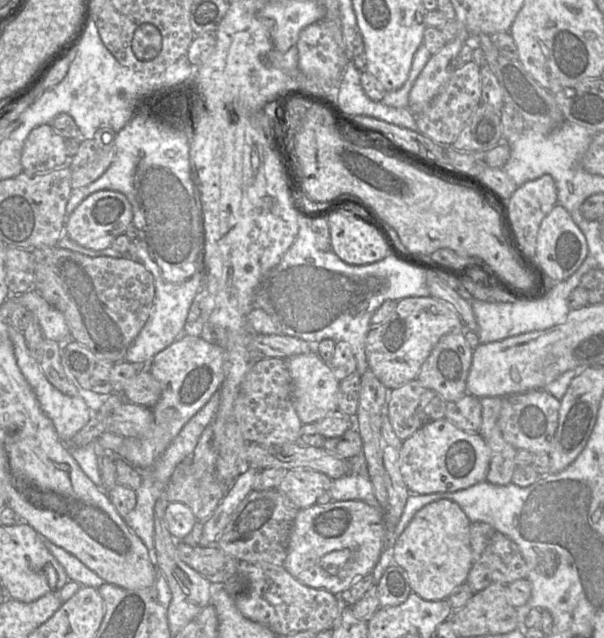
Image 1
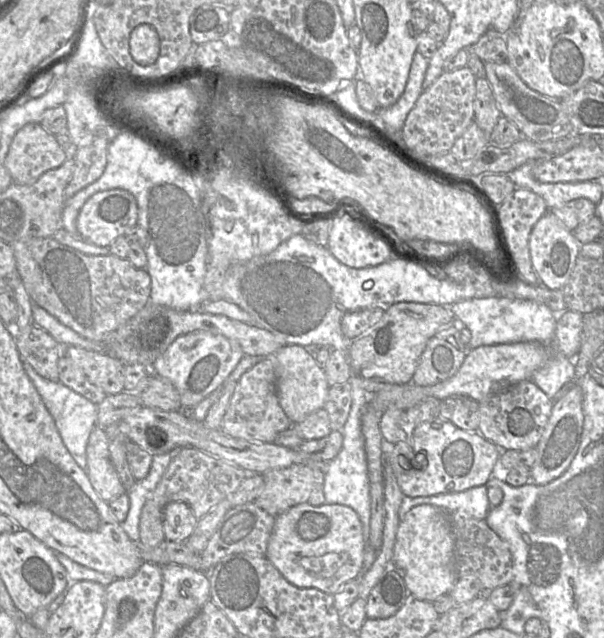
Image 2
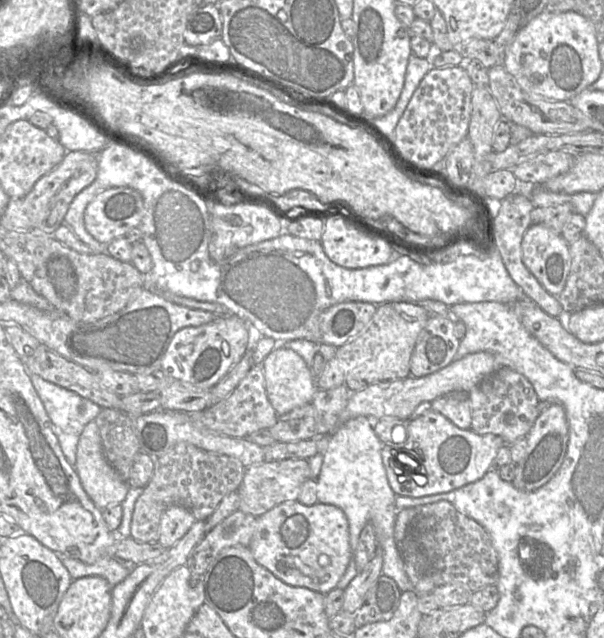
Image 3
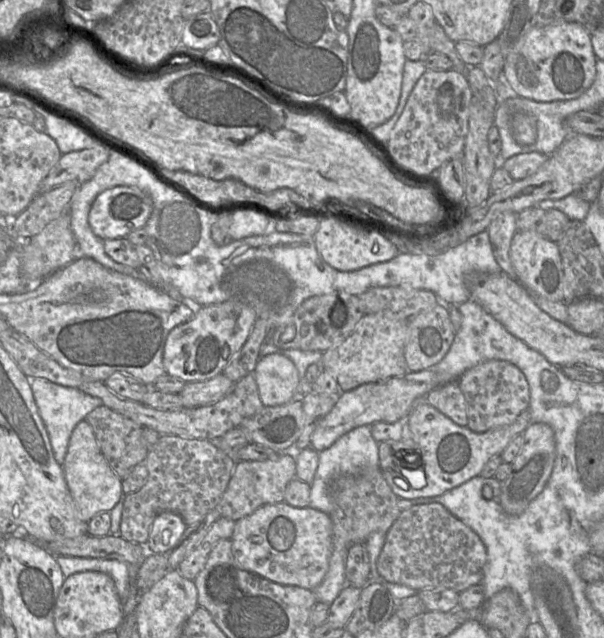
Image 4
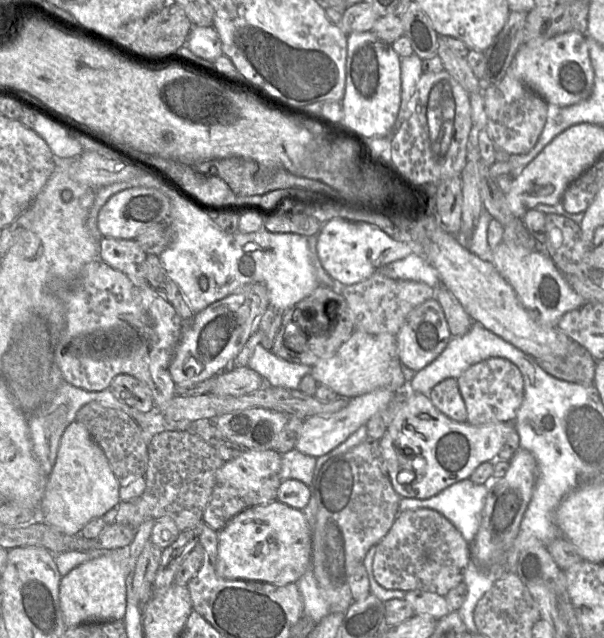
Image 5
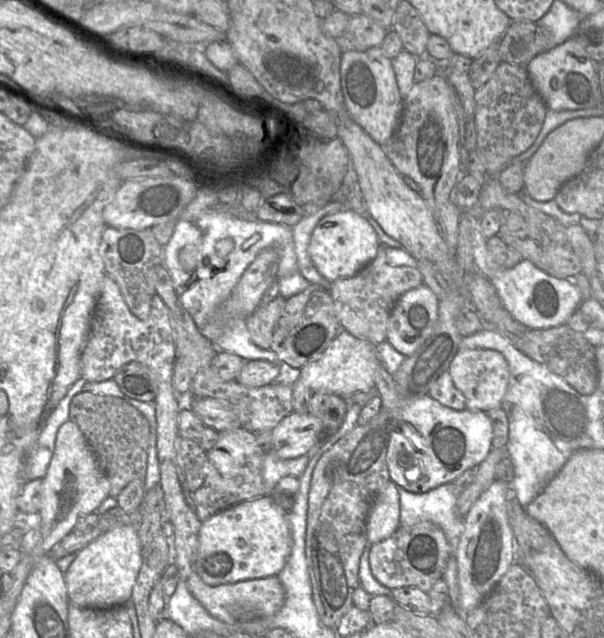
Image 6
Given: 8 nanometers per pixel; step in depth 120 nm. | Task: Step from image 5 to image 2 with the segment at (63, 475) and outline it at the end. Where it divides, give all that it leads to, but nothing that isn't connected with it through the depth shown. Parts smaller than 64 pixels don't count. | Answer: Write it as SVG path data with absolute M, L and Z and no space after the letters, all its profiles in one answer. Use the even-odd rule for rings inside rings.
M95 426L86 446L86 474L99 497L110 503L126 493L110 460L108 440L104 430Z

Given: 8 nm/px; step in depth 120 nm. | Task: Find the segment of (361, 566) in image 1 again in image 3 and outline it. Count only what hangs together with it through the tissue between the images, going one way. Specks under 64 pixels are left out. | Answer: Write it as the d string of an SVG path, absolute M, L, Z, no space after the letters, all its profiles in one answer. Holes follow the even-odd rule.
M286 501L256 517L256 520L256 529L248 547L260 565L291 586L306 587L324 595L337 587L352 558L349 523L342 509L330 504L306 506L298 501Z

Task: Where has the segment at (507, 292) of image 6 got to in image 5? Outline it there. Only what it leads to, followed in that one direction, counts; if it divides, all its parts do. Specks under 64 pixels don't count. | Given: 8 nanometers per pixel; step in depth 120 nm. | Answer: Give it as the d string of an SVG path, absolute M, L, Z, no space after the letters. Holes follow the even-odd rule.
M502 242L492 250L491 263L513 288L521 304L545 326L557 327L557 322L564 314L587 303L569 286L563 274L543 250Z

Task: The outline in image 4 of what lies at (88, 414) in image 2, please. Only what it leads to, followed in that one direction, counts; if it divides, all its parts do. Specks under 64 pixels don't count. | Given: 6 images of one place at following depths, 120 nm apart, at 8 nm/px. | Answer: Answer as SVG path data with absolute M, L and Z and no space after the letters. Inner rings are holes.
M30 378L29 384L34 400L38 407L39 414L45 424L49 435L55 460L62 465L68 449L71 433L75 426L85 420L86 416L95 408L102 405L101 399L88 395L76 388L66 387L46 378Z

